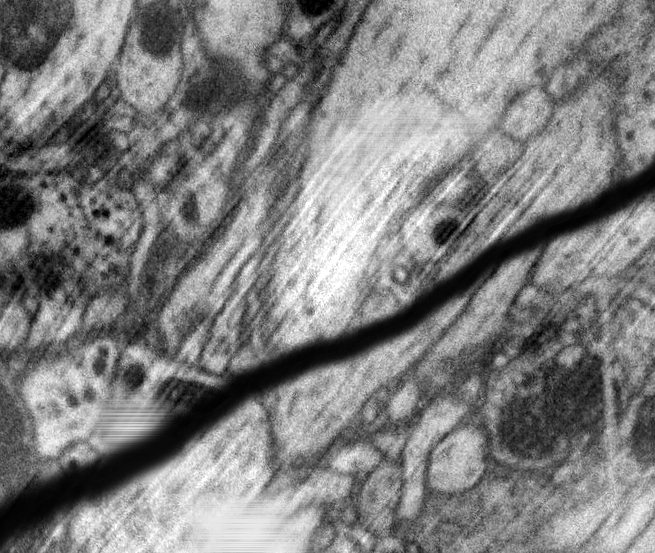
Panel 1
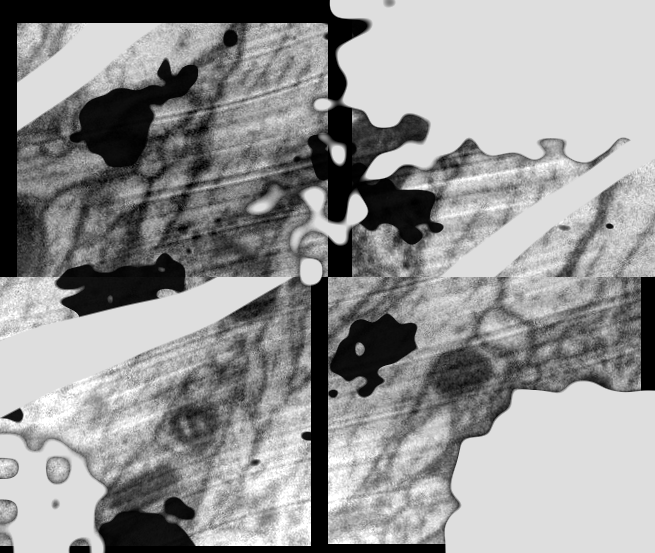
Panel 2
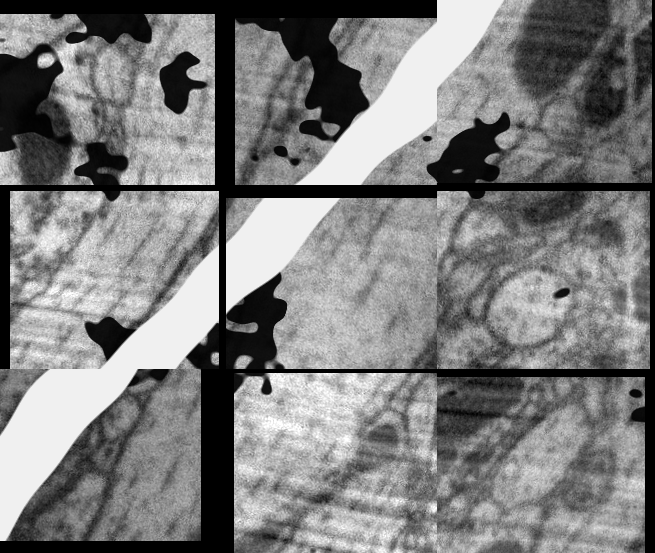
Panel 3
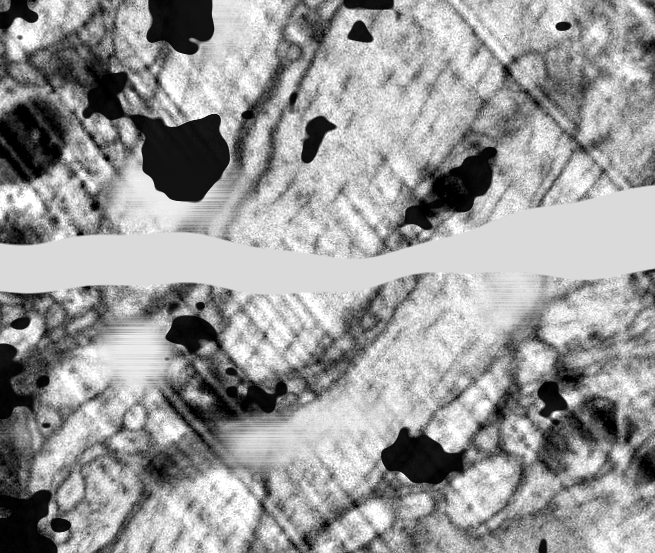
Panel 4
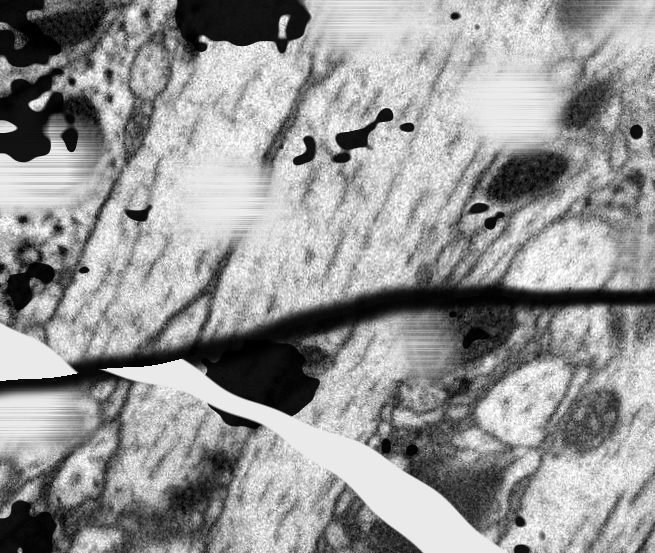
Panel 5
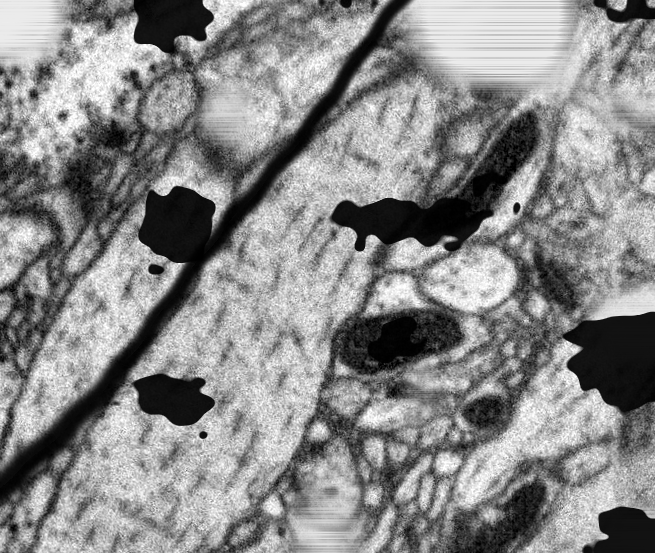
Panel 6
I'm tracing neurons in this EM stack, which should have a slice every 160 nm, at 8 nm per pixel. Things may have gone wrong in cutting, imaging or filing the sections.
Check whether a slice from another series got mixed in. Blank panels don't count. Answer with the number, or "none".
none

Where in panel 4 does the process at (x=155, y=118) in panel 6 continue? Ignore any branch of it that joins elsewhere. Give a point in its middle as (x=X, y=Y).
(x=139, y=27)

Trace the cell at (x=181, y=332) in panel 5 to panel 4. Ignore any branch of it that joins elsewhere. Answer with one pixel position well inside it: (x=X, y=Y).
(x=76, y=376)

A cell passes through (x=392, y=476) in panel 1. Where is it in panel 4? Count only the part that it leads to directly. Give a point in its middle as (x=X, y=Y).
(x=391, y=552)

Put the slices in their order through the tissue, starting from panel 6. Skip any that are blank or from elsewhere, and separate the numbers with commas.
6, 3, 5, 2, 4, 1

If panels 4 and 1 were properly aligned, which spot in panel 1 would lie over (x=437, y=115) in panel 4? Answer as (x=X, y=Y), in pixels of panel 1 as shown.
(x=452, y=152)

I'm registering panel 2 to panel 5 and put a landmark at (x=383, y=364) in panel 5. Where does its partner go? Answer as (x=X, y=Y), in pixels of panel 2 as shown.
(x=376, y=404)

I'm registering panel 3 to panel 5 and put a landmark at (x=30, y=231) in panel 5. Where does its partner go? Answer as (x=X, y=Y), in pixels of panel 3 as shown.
(x=22, y=236)

